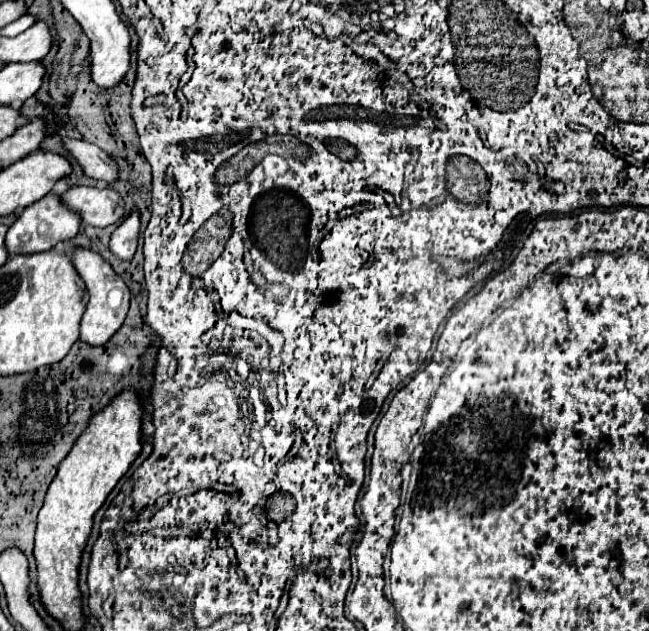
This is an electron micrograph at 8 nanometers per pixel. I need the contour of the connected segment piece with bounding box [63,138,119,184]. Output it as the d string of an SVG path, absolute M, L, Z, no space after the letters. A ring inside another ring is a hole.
M65 138L63 144L67 146L69 154L81 164L81 168L85 170L85 174L89 178L103 180L107 184L111 184L119 178L119 166L99 146L89 144L85 140L69 140L69 138Z

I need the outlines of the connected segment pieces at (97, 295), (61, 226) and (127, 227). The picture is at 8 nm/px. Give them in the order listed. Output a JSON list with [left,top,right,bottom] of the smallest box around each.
[[73,248,129,346],[5,192,81,256],[109,212,141,260]]

